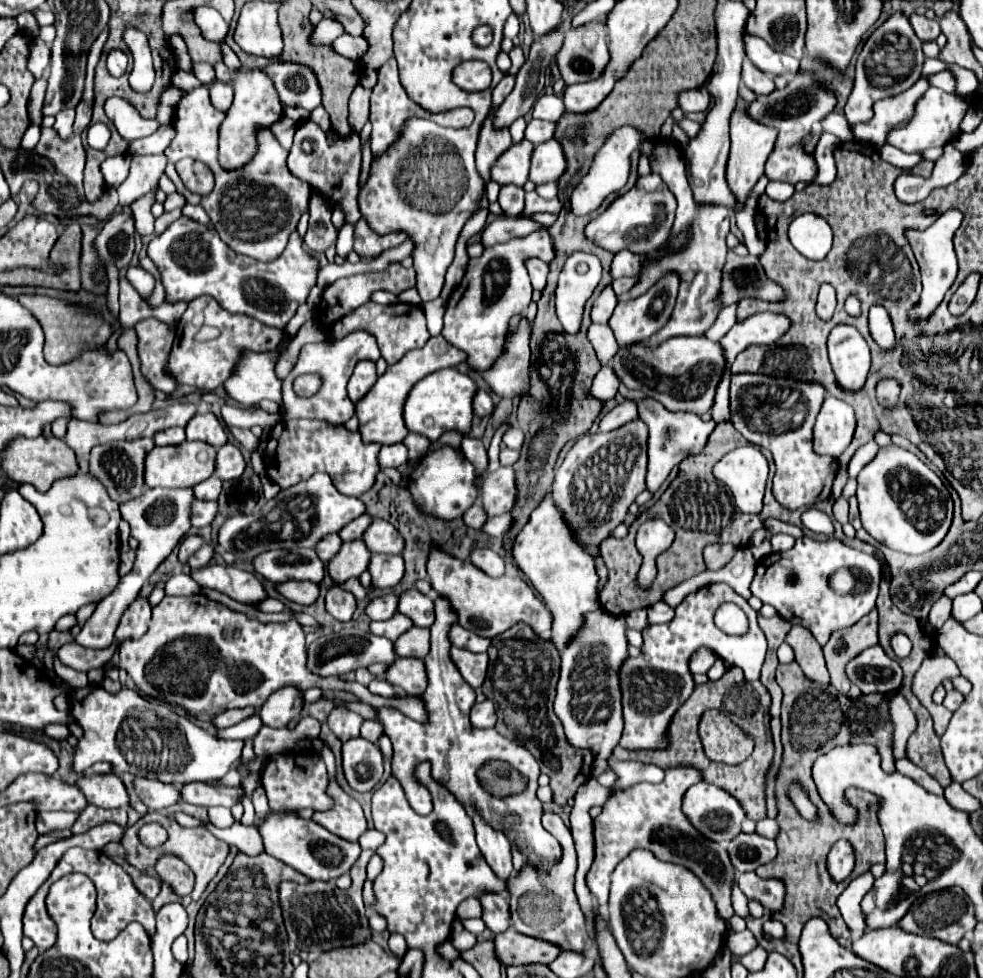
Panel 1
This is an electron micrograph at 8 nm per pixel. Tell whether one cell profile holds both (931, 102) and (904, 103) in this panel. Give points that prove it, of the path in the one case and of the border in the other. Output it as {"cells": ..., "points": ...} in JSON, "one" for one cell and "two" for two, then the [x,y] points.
{"cells":"two","points":[[887,144],[890,131],[906,126],[913,120],[917,102],[931,88]]}

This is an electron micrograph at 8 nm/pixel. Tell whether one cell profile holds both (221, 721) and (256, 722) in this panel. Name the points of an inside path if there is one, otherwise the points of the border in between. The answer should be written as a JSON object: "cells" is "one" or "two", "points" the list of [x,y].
{"cells":"two","points":[[217,730],[237,725],[256,711]]}

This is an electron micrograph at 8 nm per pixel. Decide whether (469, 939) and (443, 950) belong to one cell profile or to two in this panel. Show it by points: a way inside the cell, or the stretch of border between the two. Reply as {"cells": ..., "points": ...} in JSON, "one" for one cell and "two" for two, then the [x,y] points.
{"cells":"two","points":[[449,940],[450,943],[452,943],[452,945],[454,945],[454,947],[459,952]]}

